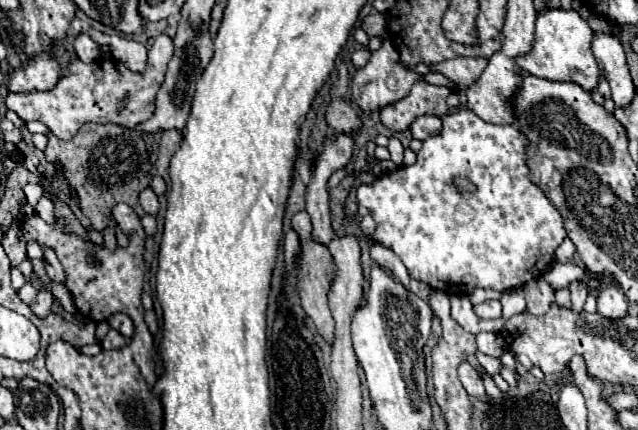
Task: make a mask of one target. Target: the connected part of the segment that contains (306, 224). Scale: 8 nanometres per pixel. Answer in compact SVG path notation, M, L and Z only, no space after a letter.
M305 210L297 212L293 216L293 228L301 238L301 274L299 274L299 298L301 298L301 308L307 312L307 316L315 322L317 332L323 336L323 340L327 344L333 344L333 316L329 312L329 304L327 304L327 292L329 292L329 282L333 282L333 258L329 254L329 250L311 240L311 218Z

